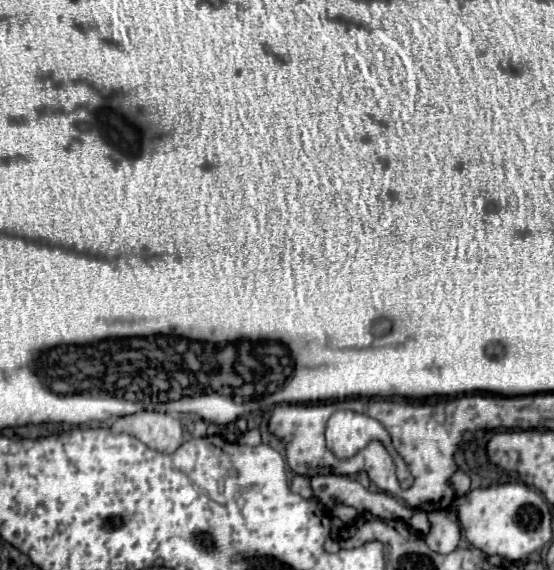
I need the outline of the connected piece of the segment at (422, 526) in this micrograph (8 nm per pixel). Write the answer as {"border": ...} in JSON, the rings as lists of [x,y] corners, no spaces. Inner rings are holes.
{"border":[[[416,512],[412,518],[410,518],[410,522],[408,522],[416,532],[420,532],[422,536],[426,536],[428,534],[428,530],[430,530],[430,522],[428,522],[428,516],[426,516],[426,512]]]}

